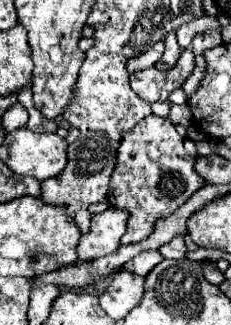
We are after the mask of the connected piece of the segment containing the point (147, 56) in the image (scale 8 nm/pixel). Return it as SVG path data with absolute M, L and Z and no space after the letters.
M164 42L154 44L148 52L140 54L138 58L134 56L134 60L130 60L130 64L128 64L128 72L130 72L130 74L134 74L134 72L140 72L140 70L146 70L146 68L154 66L154 64L160 60L162 52L164 52Z

